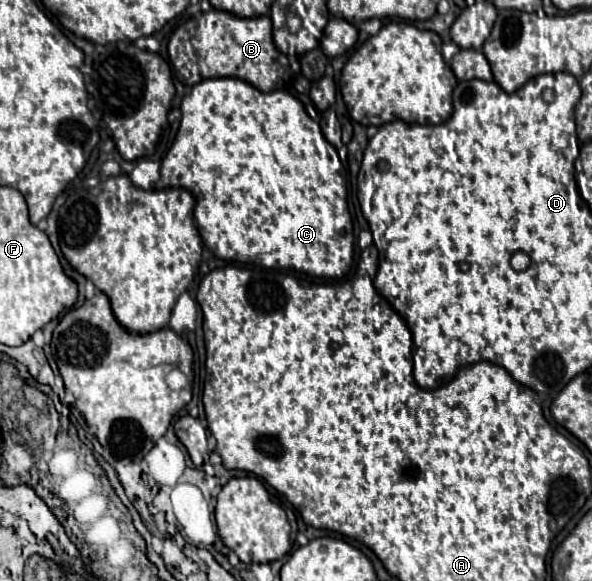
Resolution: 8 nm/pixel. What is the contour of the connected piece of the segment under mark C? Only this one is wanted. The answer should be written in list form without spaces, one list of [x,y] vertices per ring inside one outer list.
[[[235,77],[203,79],[201,83],[193,85],[189,95],[183,97],[181,113],[183,113],[181,125],[179,125],[177,137],[173,141],[173,147],[161,161],[160,179],[156,188],[183,187],[183,189],[191,191],[191,195],[195,195],[195,201],[197,201],[195,221],[197,221],[197,229],[199,229],[201,239],[207,245],[207,249],[211,249],[219,259],[239,261],[239,263],[255,263],[255,265],[265,265],[265,267],[295,269],[295,271],[301,271],[301,273],[307,273],[313,277],[339,279],[349,271],[351,257],[353,257],[353,225],[351,225],[351,215],[347,213],[347,185],[345,185],[345,177],[341,173],[343,161],[337,155],[337,149],[325,139],[319,123],[307,115],[303,103],[297,97],[293,97],[289,91],[283,91],[283,89],[277,89],[271,93],[261,93],[259,89],[255,89],[249,83],[235,79]]]

